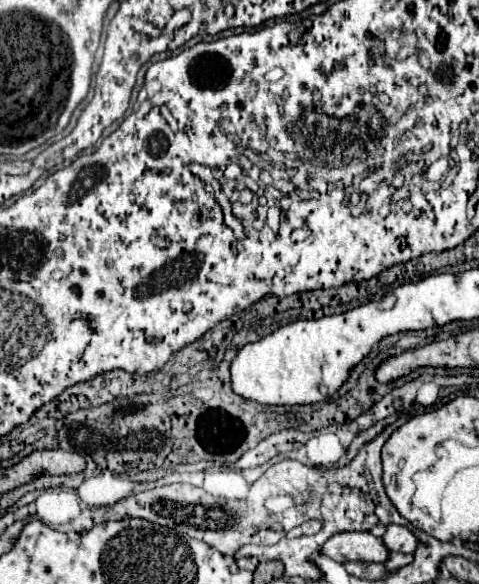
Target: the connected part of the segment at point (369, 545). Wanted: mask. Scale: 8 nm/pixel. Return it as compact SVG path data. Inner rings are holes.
M338 533L332 535L324 547L322 555L332 557L340 563L348 561L364 561L364 563L386 563L390 551L386 549L384 541L372 533Z

